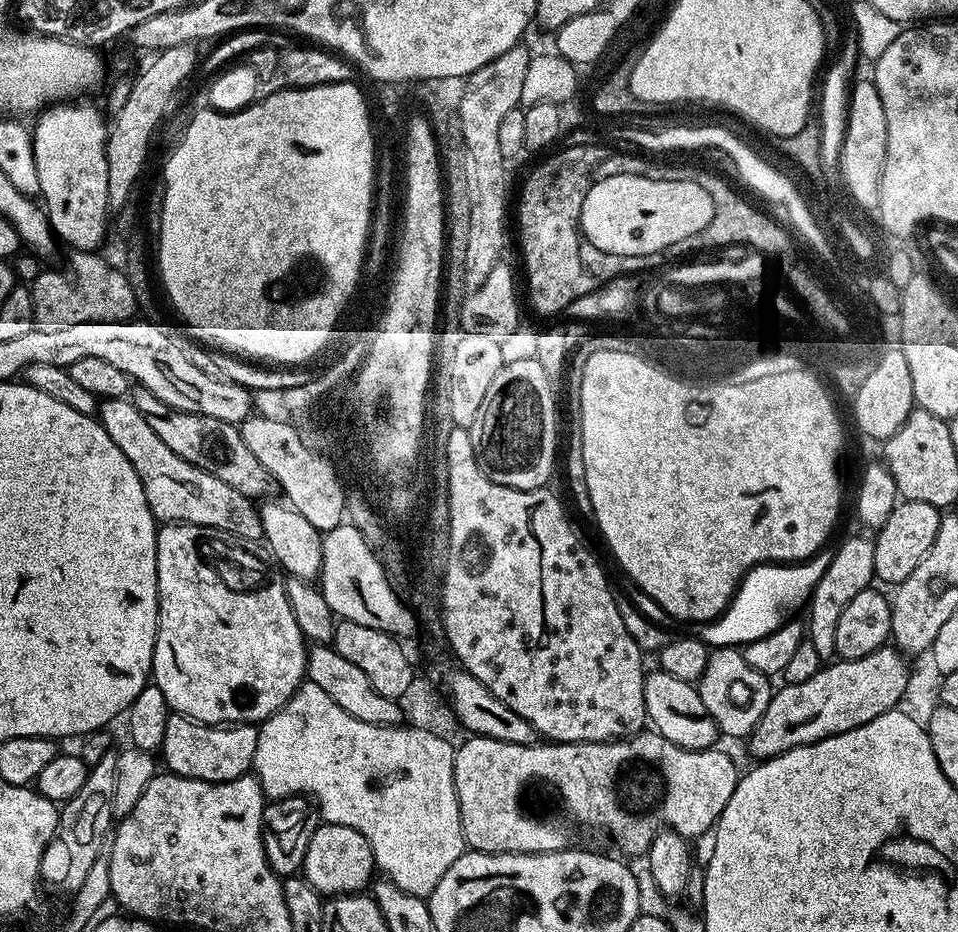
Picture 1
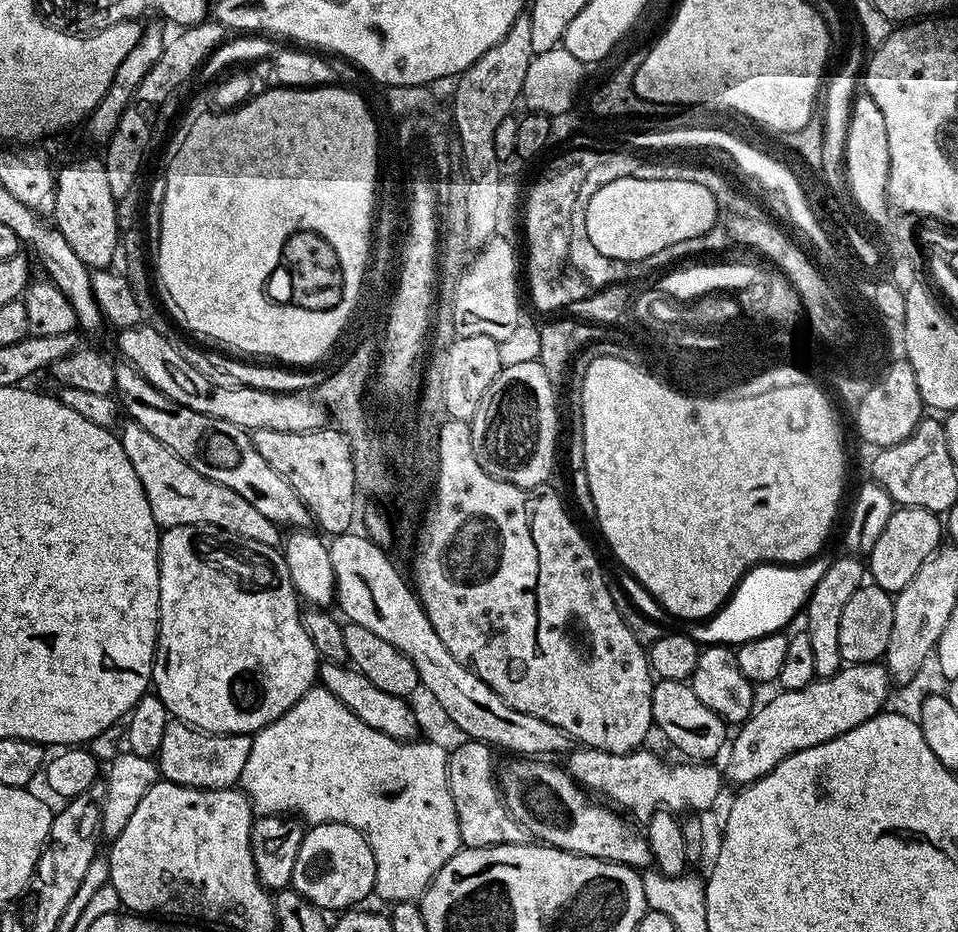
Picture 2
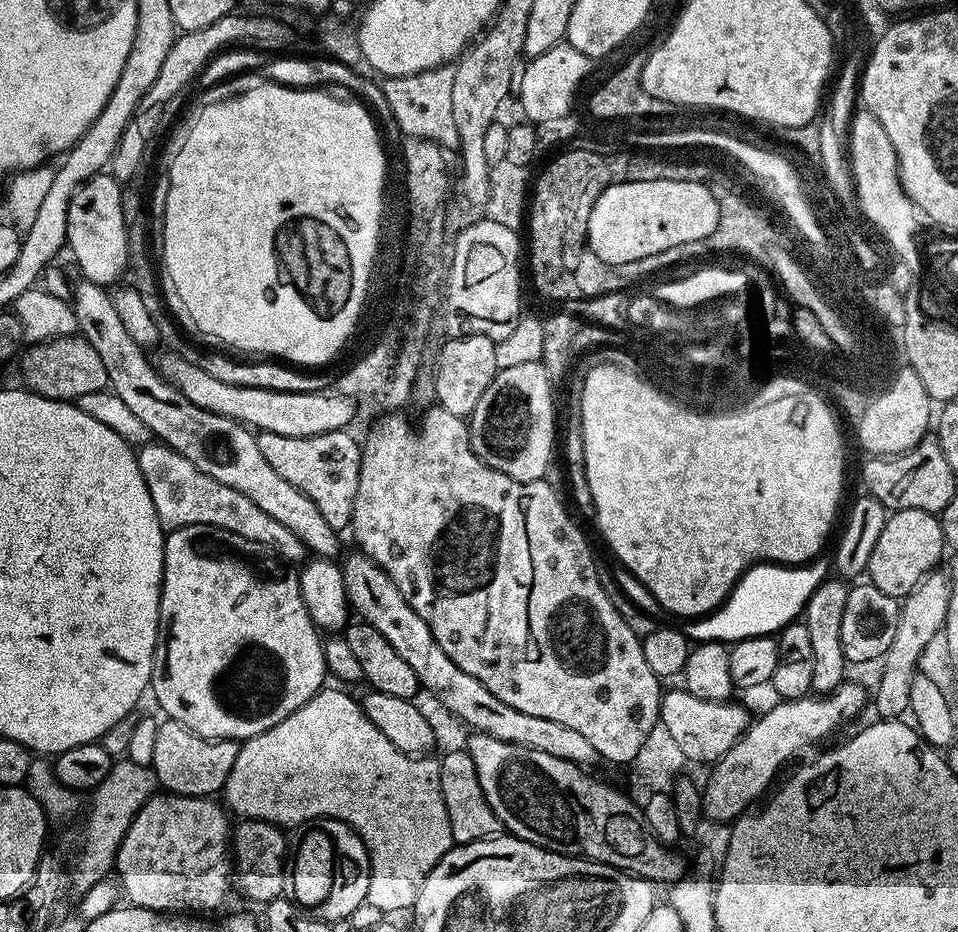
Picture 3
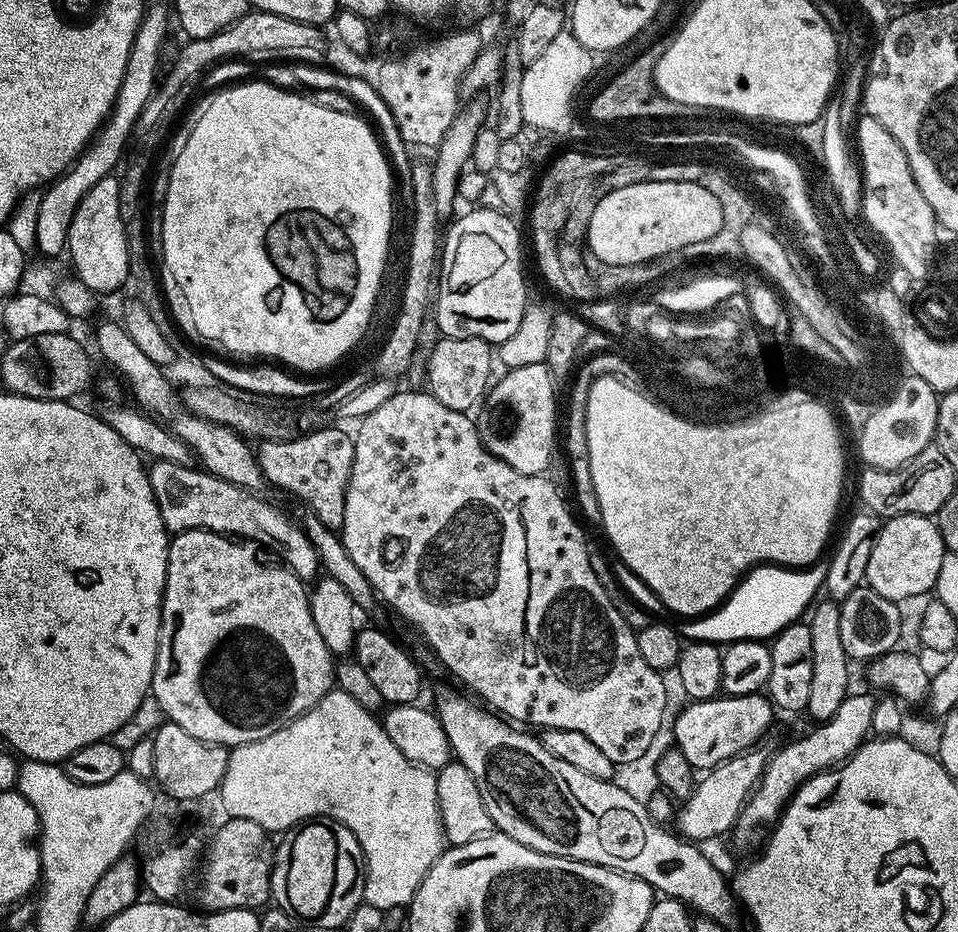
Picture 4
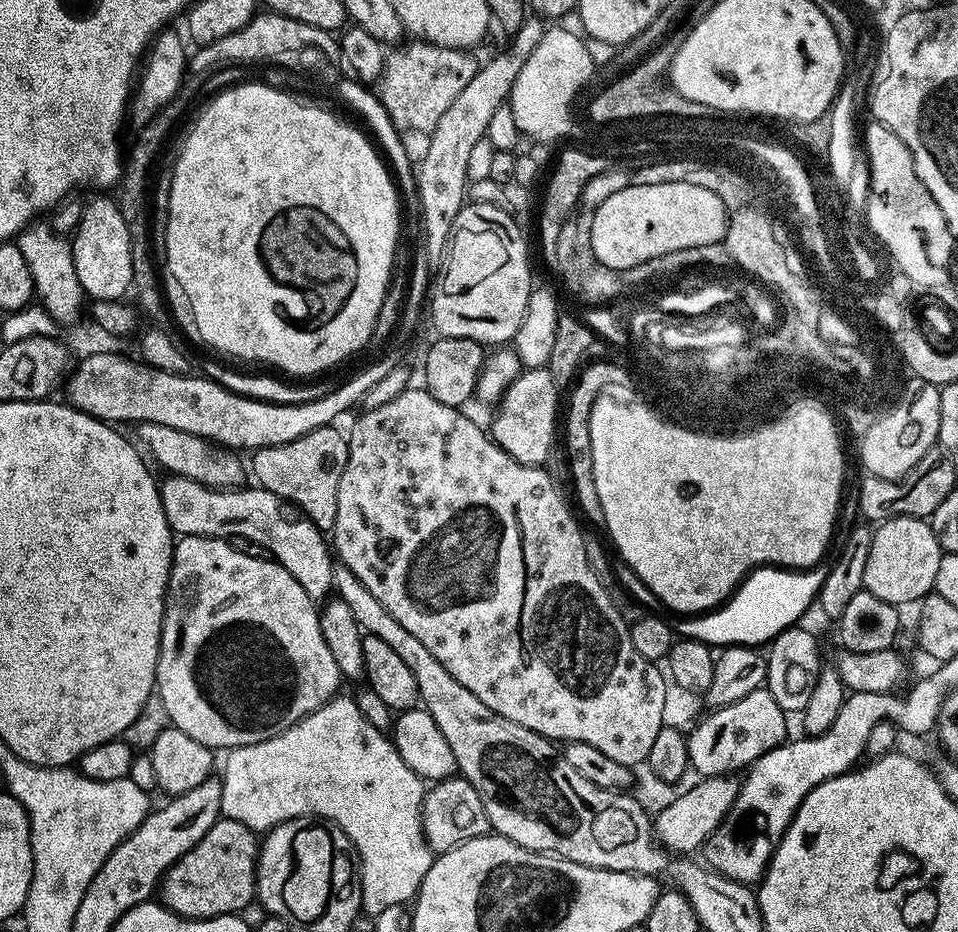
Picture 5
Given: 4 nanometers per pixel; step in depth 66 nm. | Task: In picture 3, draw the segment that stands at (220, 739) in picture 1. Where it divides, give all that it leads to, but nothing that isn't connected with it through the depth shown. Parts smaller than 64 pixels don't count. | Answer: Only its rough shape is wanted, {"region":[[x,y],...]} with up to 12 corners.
{"region":[[177,720],[157,726],[151,769],[173,796],[215,797],[240,744]]}

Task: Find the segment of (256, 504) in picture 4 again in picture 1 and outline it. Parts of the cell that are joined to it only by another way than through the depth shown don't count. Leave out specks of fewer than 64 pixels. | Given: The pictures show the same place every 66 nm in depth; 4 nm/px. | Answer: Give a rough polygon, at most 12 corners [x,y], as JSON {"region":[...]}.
{"region":[[131,399],[98,419],[157,521],[264,535],[260,509],[180,458]]}

